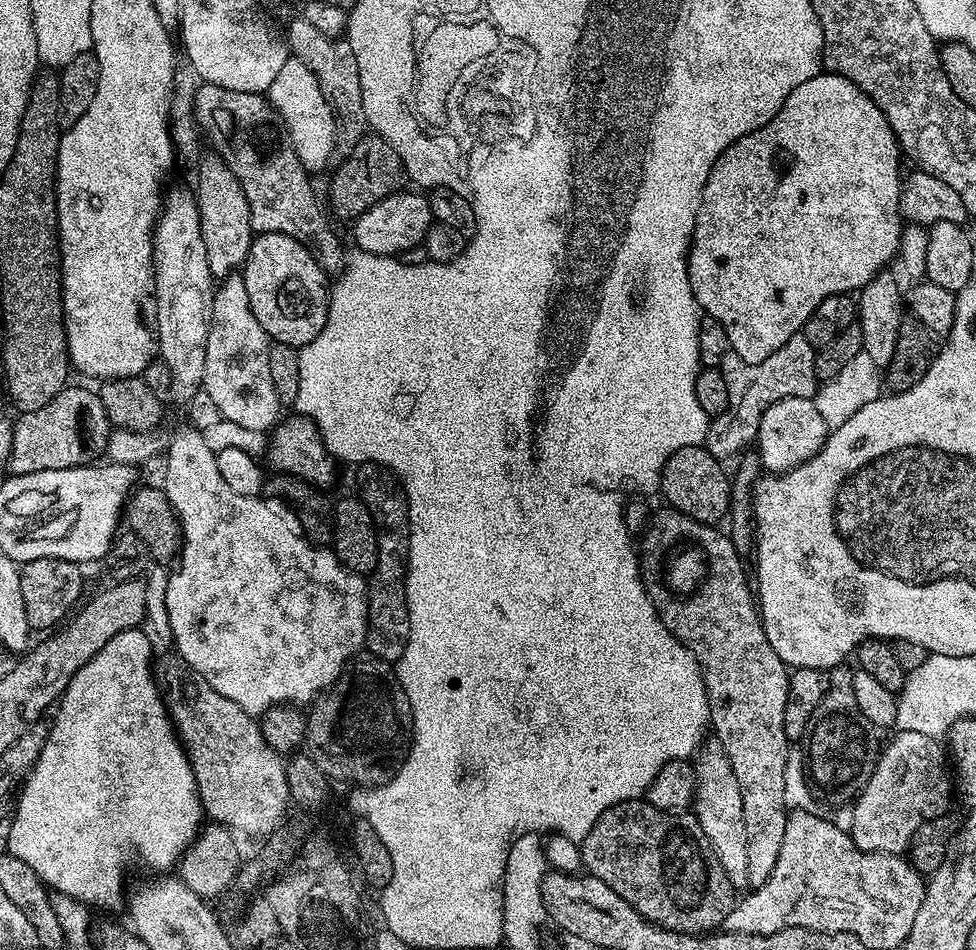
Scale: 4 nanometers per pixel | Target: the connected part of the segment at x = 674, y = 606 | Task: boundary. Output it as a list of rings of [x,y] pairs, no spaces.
[[[667,511],[660,512],[657,516],[655,513],[642,536],[644,548],[642,544],[639,558],[642,565],[644,589],[648,591],[650,602],[660,616],[660,621],[666,626],[666,630],[670,630],[670,634],[674,634],[678,638],[678,642],[682,642],[682,646],[686,646],[690,650],[690,654],[696,659],[700,667],[700,673],[708,691],[710,728],[711,731],[716,731],[715,743],[720,745],[721,752],[727,754],[730,766],[734,770],[734,778],[738,778],[738,786],[742,790],[742,814],[746,818],[746,874],[748,875],[748,884],[752,888],[757,888],[762,886],[766,882],[766,878],[770,878],[770,873],[774,871],[774,862],[778,862],[778,853],[782,850],[782,838],[786,838],[786,826],[790,815],[789,809],[784,809],[784,804],[786,805],[786,770],[790,766],[790,759],[788,760],[790,742],[786,738],[786,730],[784,729],[790,668],[789,665],[782,662],[782,658],[778,658],[778,654],[774,654],[774,646],[770,646],[770,642],[766,638],[764,622],[760,619],[760,609],[754,595],[753,585],[750,583],[749,573],[748,576],[744,573],[744,564],[740,561],[741,549],[737,548],[731,535],[727,531],[719,532],[721,530],[719,527],[703,524],[681,512]]]

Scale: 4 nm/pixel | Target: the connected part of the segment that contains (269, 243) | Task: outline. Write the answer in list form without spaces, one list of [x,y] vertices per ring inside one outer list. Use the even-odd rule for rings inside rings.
[[[285,232],[253,235],[242,275],[246,294],[250,294],[250,310],[254,310],[254,318],[258,318],[258,326],[262,326],[269,341],[299,350],[322,334],[328,317],[330,280],[302,242]]]

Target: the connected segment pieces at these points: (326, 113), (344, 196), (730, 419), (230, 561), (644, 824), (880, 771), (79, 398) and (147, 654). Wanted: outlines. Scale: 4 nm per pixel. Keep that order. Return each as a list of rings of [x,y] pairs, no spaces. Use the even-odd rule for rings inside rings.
[[[289,58],[286,66],[282,66],[282,70],[278,70],[278,78],[274,78],[274,82],[268,87],[266,95],[272,101],[276,111],[280,113],[280,118],[284,121],[284,126],[287,128],[289,136],[292,137],[292,145],[296,147],[296,153],[300,155],[309,173],[316,174],[319,168],[326,167],[332,152],[337,151],[336,120],[332,117],[332,107],[328,105],[322,90],[318,86],[316,75],[300,60]]]
[[[366,134],[358,142],[358,146],[354,146],[354,150],[343,159],[332,176],[332,185],[328,188],[333,213],[336,211],[340,216],[355,218],[370,210],[370,206],[382,202],[382,198],[393,196],[405,187],[406,173],[402,158],[398,150],[394,150],[394,146],[390,146],[390,142],[386,142],[381,136]]]
[[[797,334],[786,342],[770,358],[757,364],[747,364],[738,358],[738,354],[729,351],[718,365],[720,372],[726,378],[729,386],[748,384],[748,388],[729,391],[728,408],[709,423],[708,436],[704,439],[703,447],[715,460],[727,461],[727,456],[736,456],[744,447],[751,445],[756,439],[756,431],[760,425],[762,414],[774,403],[787,396],[794,398],[813,399],[818,387],[814,362],[816,349],[812,347],[803,334]]]
[[[185,426],[181,432],[176,432],[167,441],[164,460],[164,481],[162,487],[170,506],[175,510],[176,517],[180,520],[180,551],[178,563],[168,578],[166,586],[166,610],[170,618],[170,630],[172,631],[172,644],[180,657],[189,664],[222,698],[230,698],[242,710],[250,715],[260,718],[264,712],[276,705],[308,706],[322,692],[327,692],[336,679],[344,672],[344,666],[353,659],[365,647],[368,639],[368,590],[369,585],[365,577],[351,570],[342,563],[332,551],[331,547],[312,543],[303,535],[291,519],[279,516],[267,499],[260,496],[243,496],[234,494],[222,474],[218,474],[218,462],[216,453],[206,446],[205,439],[199,428]]]
[[[644,798],[627,800],[606,810],[606,814],[594,822],[590,834],[579,841],[578,847],[583,871],[606,882],[618,898],[626,898],[638,914],[659,928],[671,932],[708,934],[723,925],[726,914],[730,914],[737,902],[737,889],[732,887],[726,870],[722,870],[722,862],[718,862],[718,854],[714,854],[710,846],[710,838],[706,838],[700,821],[691,811],[667,812],[655,808]]]
[[[897,731],[895,735],[885,748],[883,745],[882,751],[876,757],[876,765],[872,768],[870,778],[850,808],[853,814],[850,835],[857,848],[864,852],[907,853],[908,844],[917,830],[926,821],[945,815],[949,811],[948,803],[951,805],[954,800],[950,760],[941,741],[917,732]]]
[[[69,386],[42,410],[21,412],[14,420],[14,442],[8,459],[11,475],[25,476],[38,470],[66,470],[91,465],[108,451],[108,437],[114,426],[108,421],[99,395],[88,388]]]
[[[139,627],[121,628],[118,634],[114,634],[114,638],[110,638],[110,642],[106,642],[106,646],[102,646],[102,650],[98,650],[98,654],[94,654],[92,660],[76,671],[74,678],[70,678],[66,690],[55,705],[56,717],[50,720],[46,746],[42,748],[38,762],[33,764],[32,771],[28,773],[28,779],[23,781],[14,804],[14,811],[10,816],[8,852],[14,858],[22,858],[22,862],[26,862],[26,866],[30,866],[30,870],[34,870],[34,874],[38,874],[41,882],[52,892],[60,892],[94,908],[95,906],[116,908],[119,904],[121,907],[125,903],[124,871],[127,870],[131,860],[140,859],[146,867],[153,868],[156,874],[164,874],[175,869],[184,851],[189,848],[202,827],[202,805],[200,792],[196,788],[196,775],[192,763],[188,760],[185,745],[168,714],[168,705],[162,695],[161,685],[157,681],[156,684],[152,681],[152,672],[154,676],[152,652],[154,646],[143,630]]]

